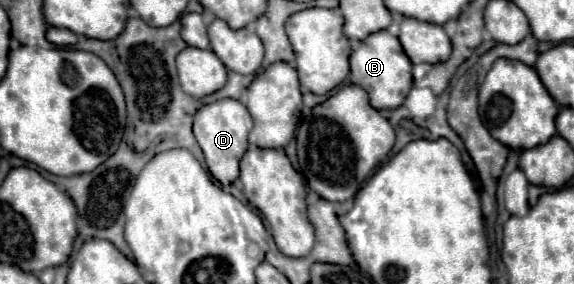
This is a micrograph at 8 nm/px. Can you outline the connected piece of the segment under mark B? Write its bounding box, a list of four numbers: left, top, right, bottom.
[350,30,412,110]

